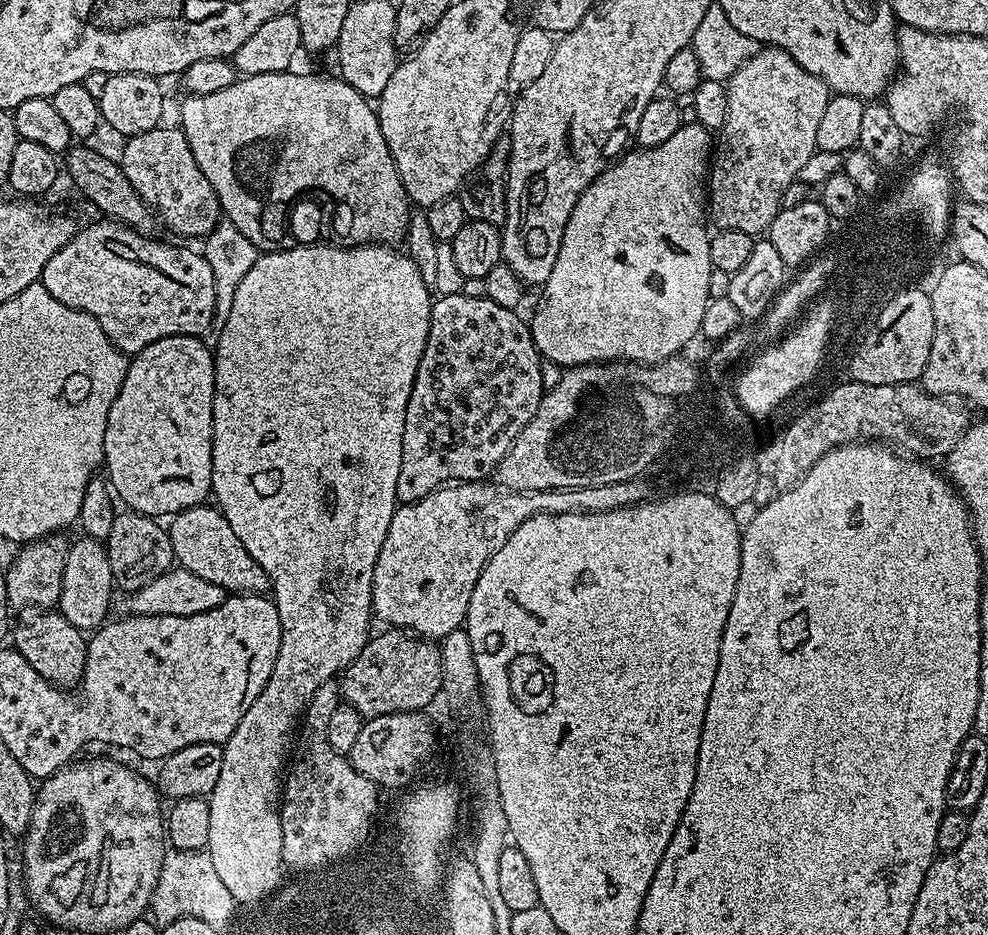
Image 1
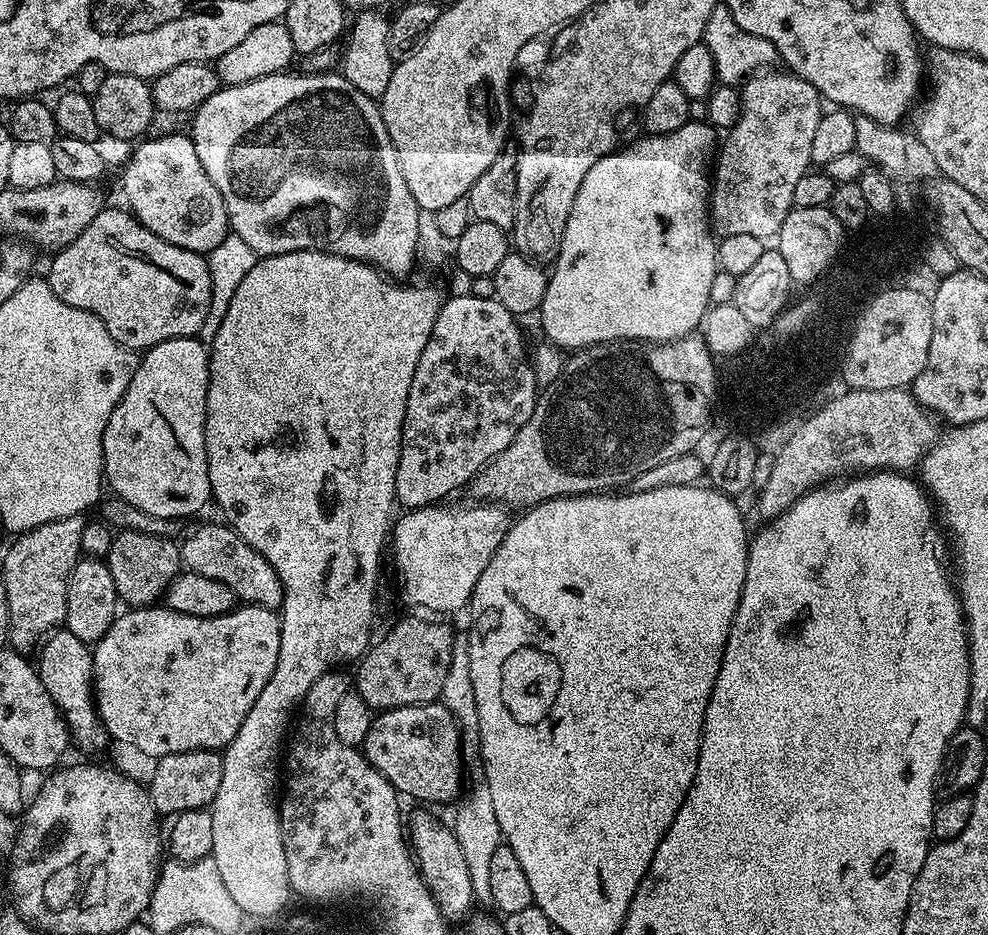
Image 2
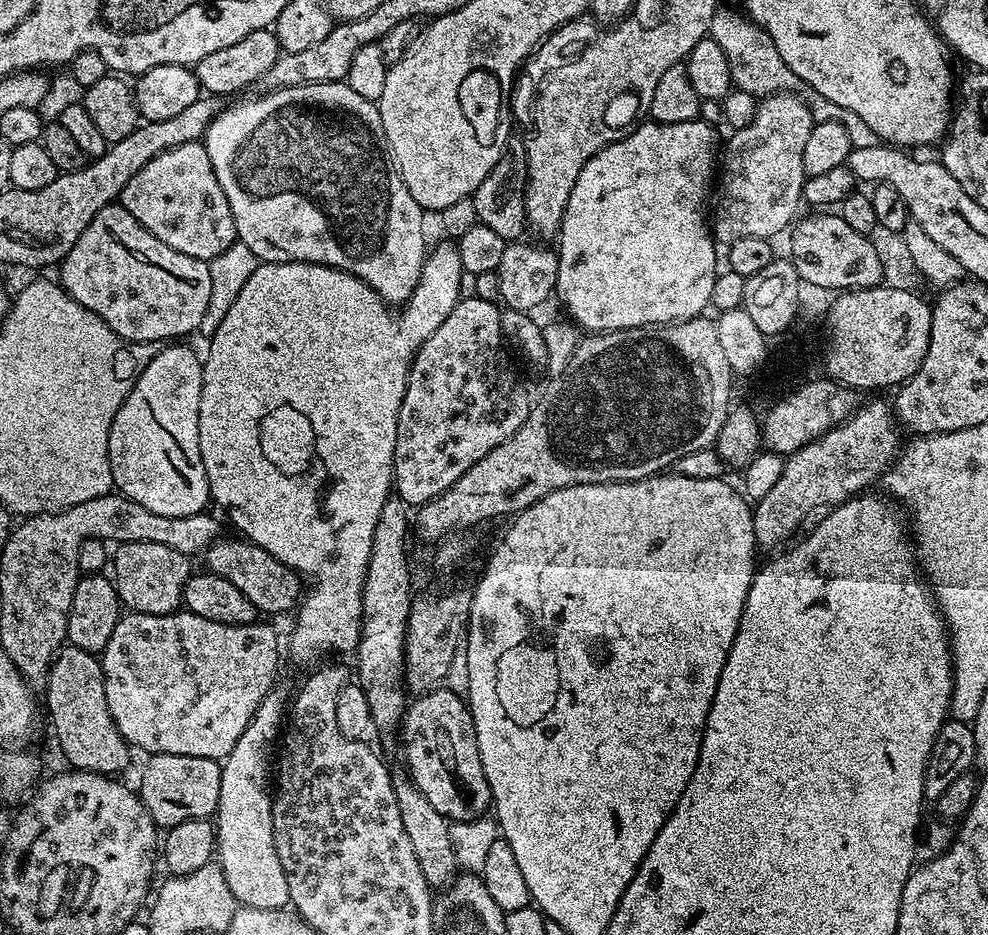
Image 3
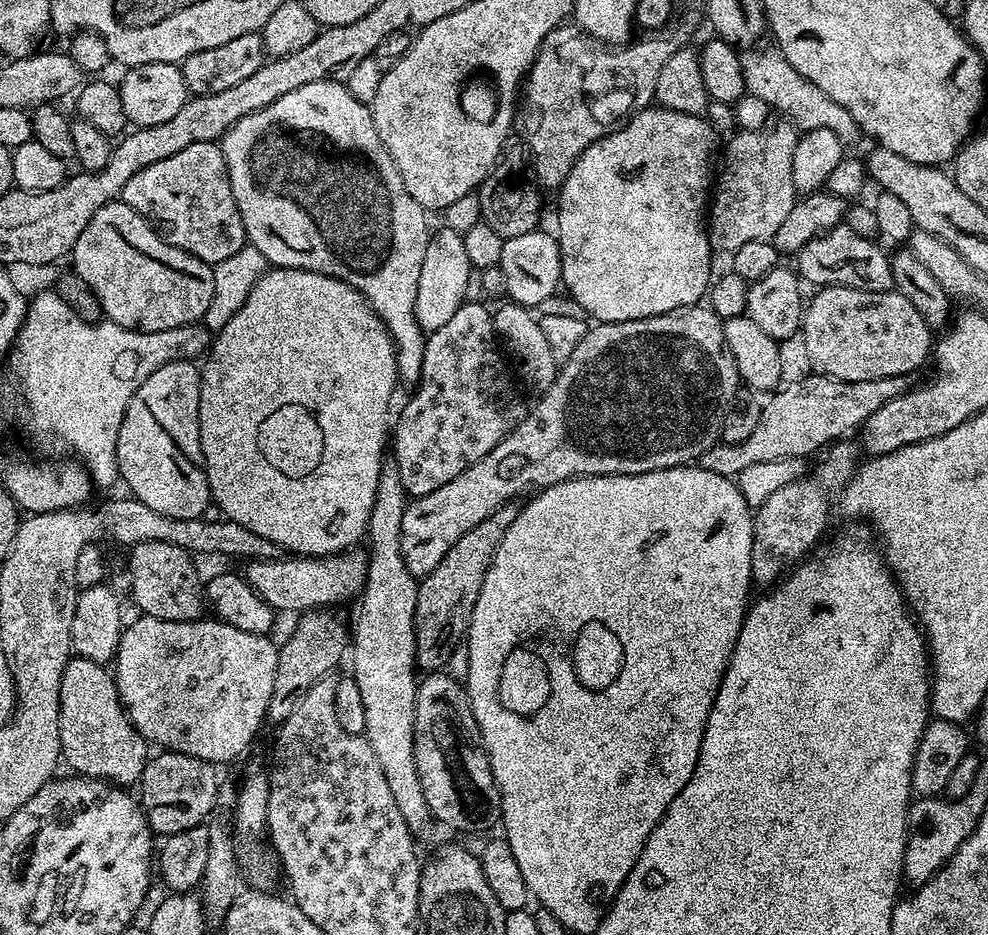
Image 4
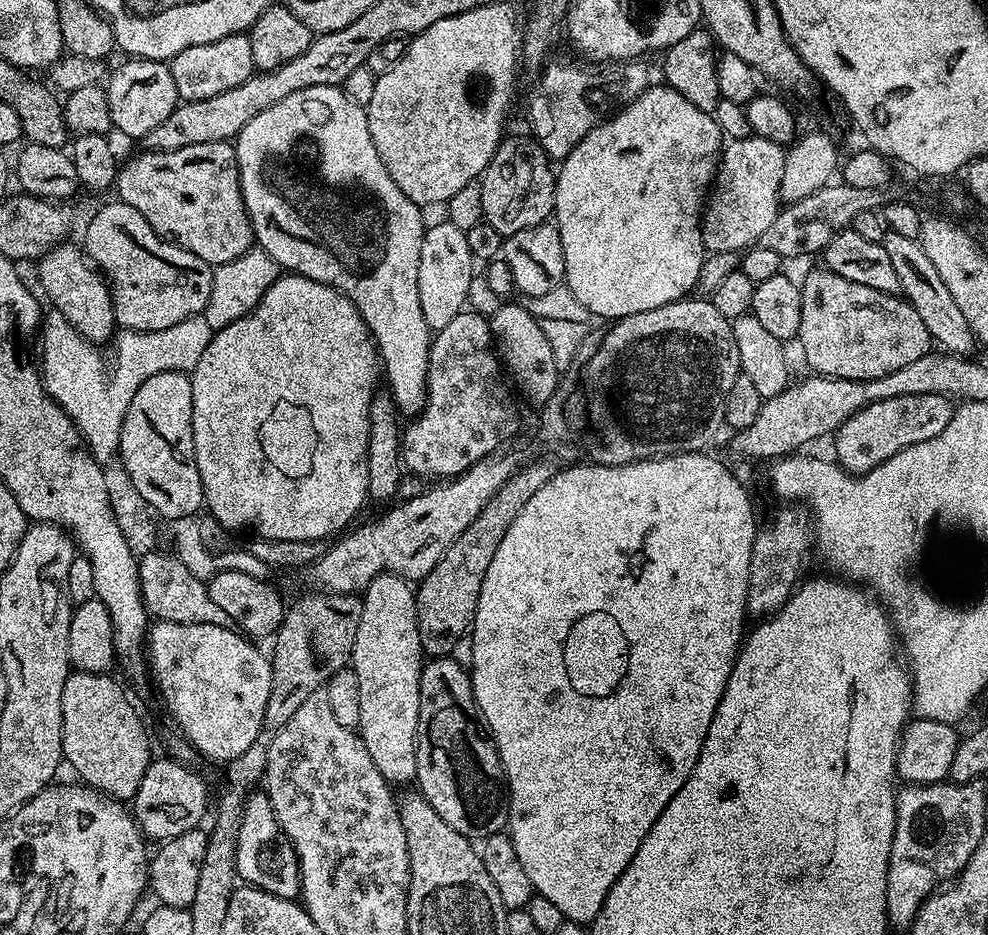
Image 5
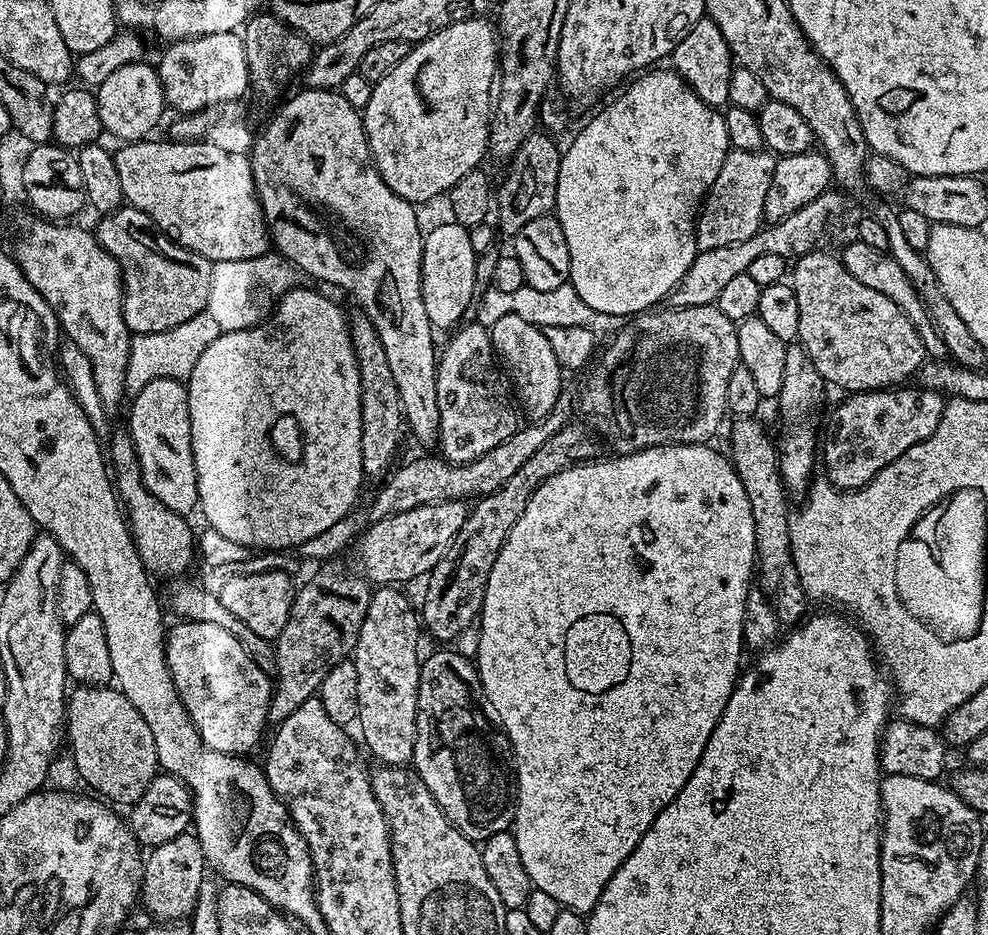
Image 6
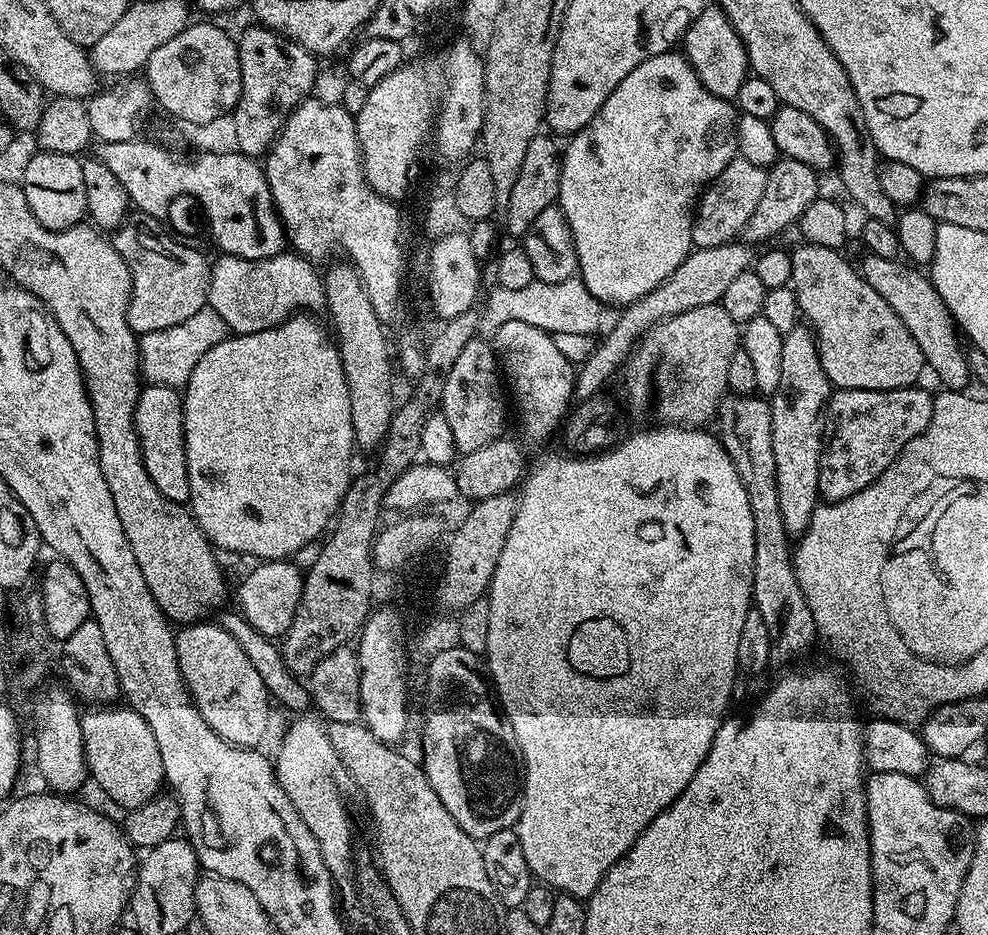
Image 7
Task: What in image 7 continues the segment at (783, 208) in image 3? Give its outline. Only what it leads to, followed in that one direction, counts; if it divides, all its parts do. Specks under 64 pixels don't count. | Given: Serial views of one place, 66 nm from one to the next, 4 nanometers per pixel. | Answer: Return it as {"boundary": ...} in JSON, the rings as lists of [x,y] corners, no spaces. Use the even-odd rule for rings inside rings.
{"boundary":[[[737,158],[724,165],[724,168],[718,174],[718,178],[704,189],[694,209],[692,218],[693,245],[696,248],[716,247],[735,241],[743,233],[746,222],[750,222],[750,217],[754,214],[754,209],[758,207],[758,202],[762,202],[762,194],[766,194],[767,181],[767,171],[754,166],[754,162],[746,162]]]}

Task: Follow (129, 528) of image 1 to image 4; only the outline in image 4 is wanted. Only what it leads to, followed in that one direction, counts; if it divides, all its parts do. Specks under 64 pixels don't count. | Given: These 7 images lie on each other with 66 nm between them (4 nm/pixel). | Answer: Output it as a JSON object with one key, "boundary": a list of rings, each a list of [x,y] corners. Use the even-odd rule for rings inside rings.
{"boundary":[[[142,542],[131,545],[128,552],[128,588],[132,591],[132,600],[141,609],[143,615],[150,618],[162,618],[166,622],[186,622],[198,620],[205,615],[206,600],[202,595],[202,583],[194,570],[192,556],[170,542]]]}

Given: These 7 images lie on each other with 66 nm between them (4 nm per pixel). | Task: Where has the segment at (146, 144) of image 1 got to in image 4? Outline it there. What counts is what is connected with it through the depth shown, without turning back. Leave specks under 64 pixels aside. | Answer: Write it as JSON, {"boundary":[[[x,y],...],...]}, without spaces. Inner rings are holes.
{"boundary":[[[198,142],[194,146],[186,146],[186,150],[178,150],[178,154],[170,154],[170,158],[162,158],[162,162],[154,162],[154,166],[146,166],[146,170],[138,170],[138,174],[126,182],[122,199],[140,216],[147,216],[166,242],[207,264],[215,266],[230,258],[230,254],[238,254],[246,243],[242,214],[238,214],[234,190],[230,190],[224,149],[219,143]]]}

